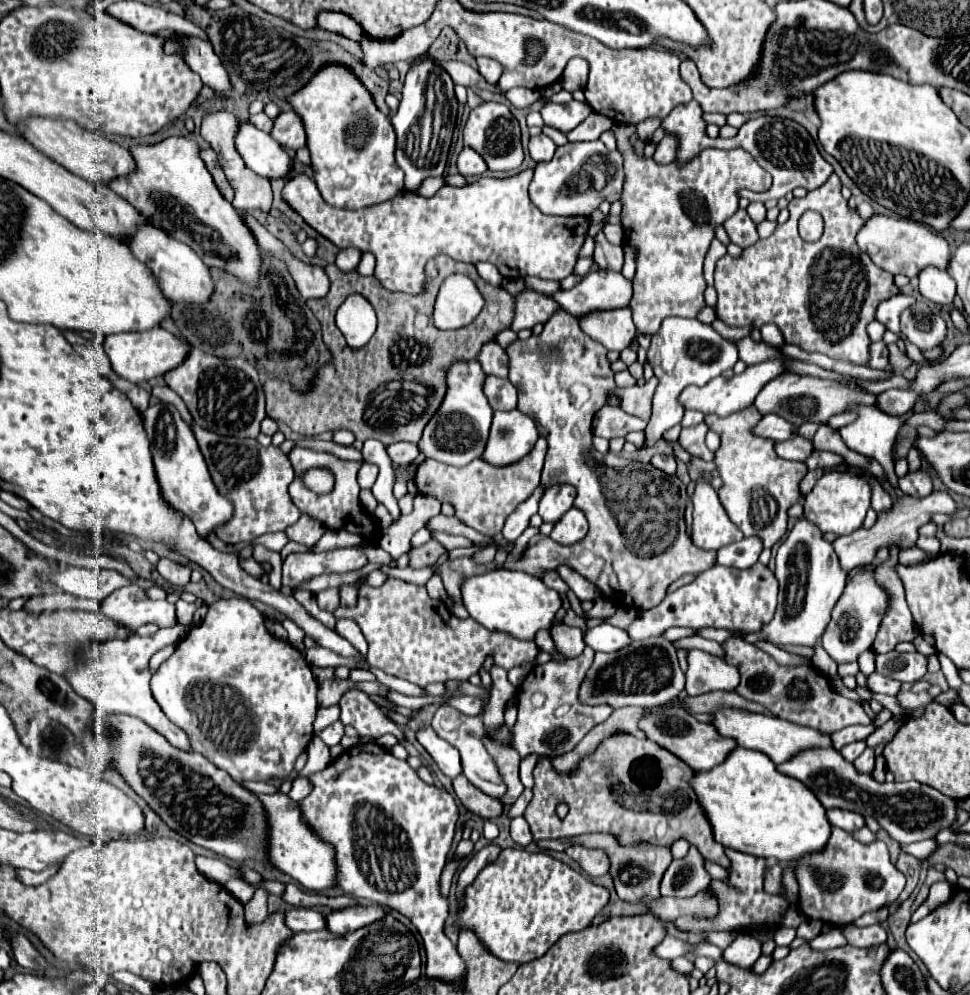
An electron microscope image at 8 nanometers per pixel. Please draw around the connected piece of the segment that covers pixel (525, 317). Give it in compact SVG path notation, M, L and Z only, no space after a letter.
M525 290L517 296L517 308L515 308L515 320L511 330L519 332L523 328L533 328L535 324L545 324L551 314L557 310L557 302L553 302L545 294L537 294L533 290Z

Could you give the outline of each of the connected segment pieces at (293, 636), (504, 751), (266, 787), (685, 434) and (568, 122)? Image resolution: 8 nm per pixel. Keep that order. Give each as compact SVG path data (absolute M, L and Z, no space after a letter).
M284 619L281 624L288 633L289 643L299 651L303 651L305 649L303 643L304 637L306 636L305 632L290 619Z
M483 736L483 742L485 742L493 762L499 766L499 776L503 778L503 782L507 786L505 796L501 796L499 800L503 802L505 808L509 808L511 804L515 804L515 800L523 792L523 786L521 786L521 780L519 780L519 762L521 762L521 758L519 758L517 750L513 750L509 746L503 746L503 744L497 744L497 742L489 740L487 736Z
M242 781L240 784L256 794L274 794L278 791L277 788L266 782Z
M705 422L693 426L693 428L683 428L681 436L679 436L679 444L695 458L711 462L713 460L713 452L709 452L709 448L705 446L705 434L709 432L709 426Z
M569 102L569 104L543 104L541 116L547 126L561 130L563 134L571 132L579 122L583 122L591 114L591 106L585 102Z

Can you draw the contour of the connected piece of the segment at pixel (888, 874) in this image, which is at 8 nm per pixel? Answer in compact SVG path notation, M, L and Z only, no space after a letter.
M833 828L831 838L825 844L823 852L803 854L791 866L799 884L799 908L805 914L805 918L815 918L837 928L853 924L865 912L877 910L885 904L893 904L905 888L905 876L891 864L887 846L881 840L873 840L871 844L861 844L853 834L839 828Z

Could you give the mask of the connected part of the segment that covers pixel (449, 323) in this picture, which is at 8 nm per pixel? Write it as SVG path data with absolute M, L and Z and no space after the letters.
M451 274L439 288L433 324L439 330L463 328L479 316L483 304L485 300L469 276Z

